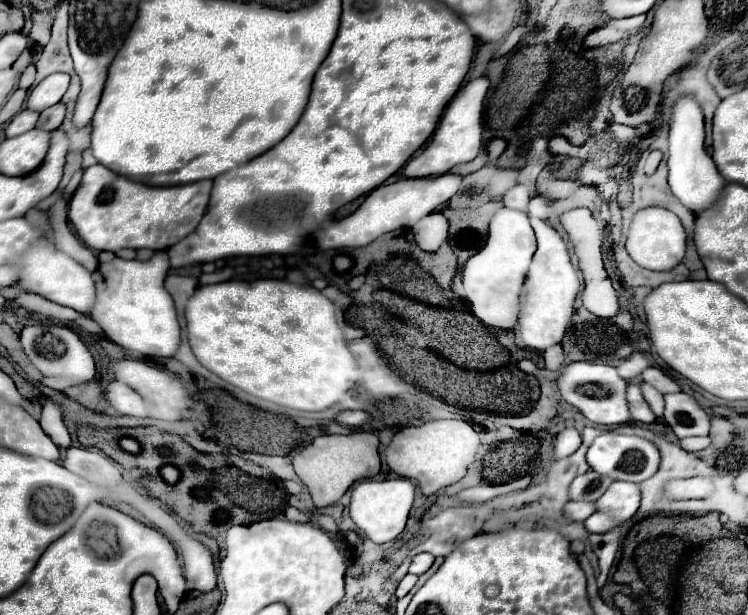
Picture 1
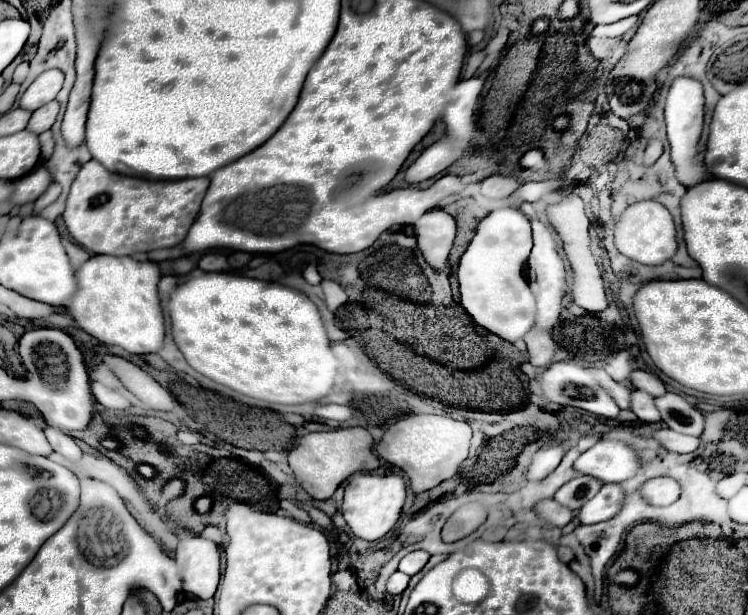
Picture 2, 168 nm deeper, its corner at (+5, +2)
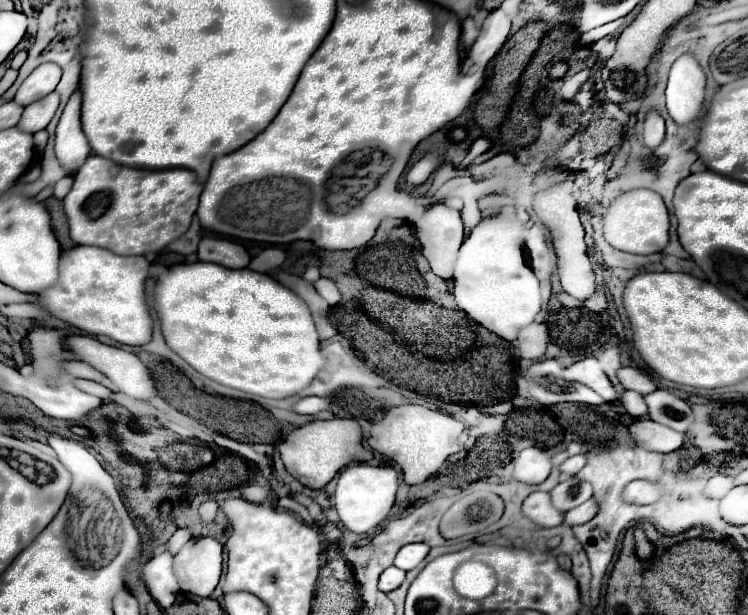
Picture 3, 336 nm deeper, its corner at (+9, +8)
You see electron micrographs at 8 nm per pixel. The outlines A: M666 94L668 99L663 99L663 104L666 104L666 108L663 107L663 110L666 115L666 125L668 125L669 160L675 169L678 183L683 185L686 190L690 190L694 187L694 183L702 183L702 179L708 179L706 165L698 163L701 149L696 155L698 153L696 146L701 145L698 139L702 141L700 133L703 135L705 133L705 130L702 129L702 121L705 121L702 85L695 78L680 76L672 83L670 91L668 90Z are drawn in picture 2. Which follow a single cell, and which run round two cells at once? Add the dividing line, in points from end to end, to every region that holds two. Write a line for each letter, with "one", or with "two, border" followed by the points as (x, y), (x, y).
A: one

